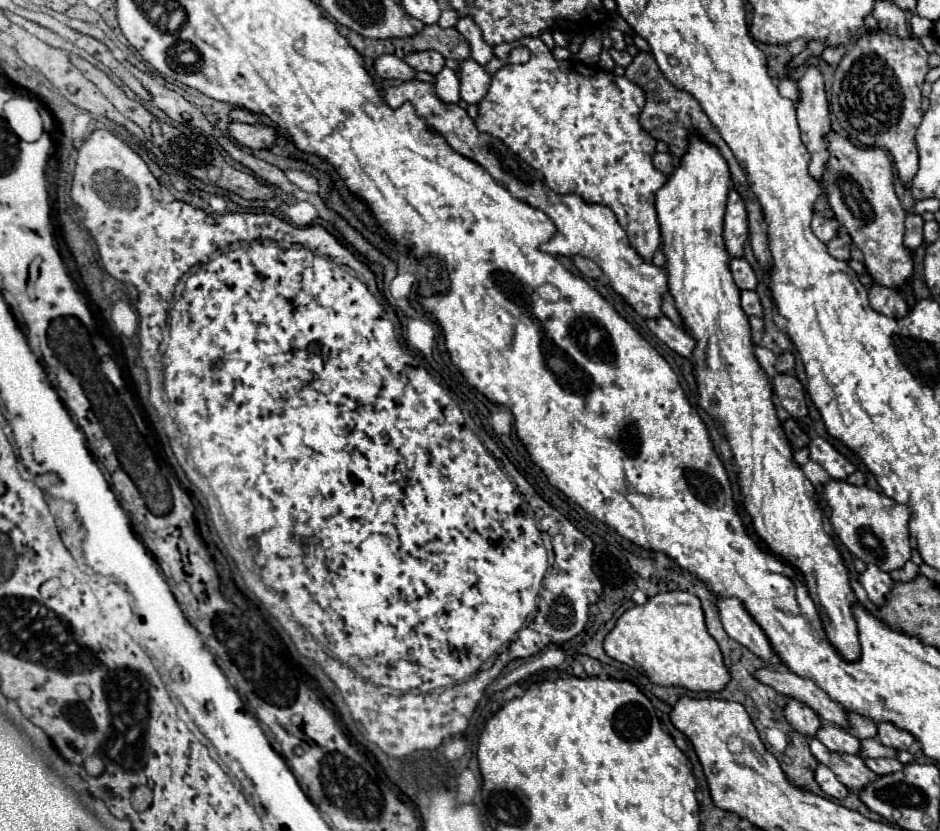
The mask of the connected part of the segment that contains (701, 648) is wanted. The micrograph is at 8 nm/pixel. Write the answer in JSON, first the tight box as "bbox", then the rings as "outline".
{"bbox":[604,591,730,693],"outline":[[[668,591],[650,597],[644,605],[628,609],[604,639],[604,651],[628,665],[628,655],[646,671],[648,679],[662,687],[684,687],[696,693],[720,693],[730,683],[718,643],[704,625],[700,599],[684,591]]]}

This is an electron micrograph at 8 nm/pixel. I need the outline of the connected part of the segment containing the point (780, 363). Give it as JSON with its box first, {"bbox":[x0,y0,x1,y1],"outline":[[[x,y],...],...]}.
{"bbox":[776,353,794,373],"outline":[[[782,353],[782,355],[778,355],[776,371],[778,371],[778,373],[788,373],[790,369],[794,369],[794,357],[792,357],[792,353]]]}

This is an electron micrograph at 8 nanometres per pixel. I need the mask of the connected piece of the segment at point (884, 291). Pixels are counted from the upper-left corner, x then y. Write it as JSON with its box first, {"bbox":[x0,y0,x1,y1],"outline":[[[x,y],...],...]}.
{"bbox":[868,285,910,319],"outline":[[[872,285],[868,295],[870,295],[872,309],[886,315],[886,317],[902,319],[910,311],[904,295],[896,289],[888,289],[888,287],[882,287],[882,285]]]}

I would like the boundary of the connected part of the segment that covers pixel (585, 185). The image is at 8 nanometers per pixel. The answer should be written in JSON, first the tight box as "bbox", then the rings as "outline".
{"bbox":[476,37,668,261],"outline":[[[526,37],[514,43],[500,43],[494,47],[496,57],[506,57],[510,49],[524,45],[530,49],[528,63],[502,65],[494,75],[488,93],[478,103],[476,127],[502,139],[520,159],[540,171],[548,187],[556,193],[578,193],[588,203],[600,203],[614,211],[618,223],[628,235],[630,245],[644,261],[652,261],[660,249],[660,227],[656,217],[656,191],[668,181],[652,165],[656,153],[656,139],[650,137],[640,125],[642,105],[646,95],[638,85],[626,77],[618,77],[602,67],[588,67],[576,59],[558,61],[540,37]]]}

